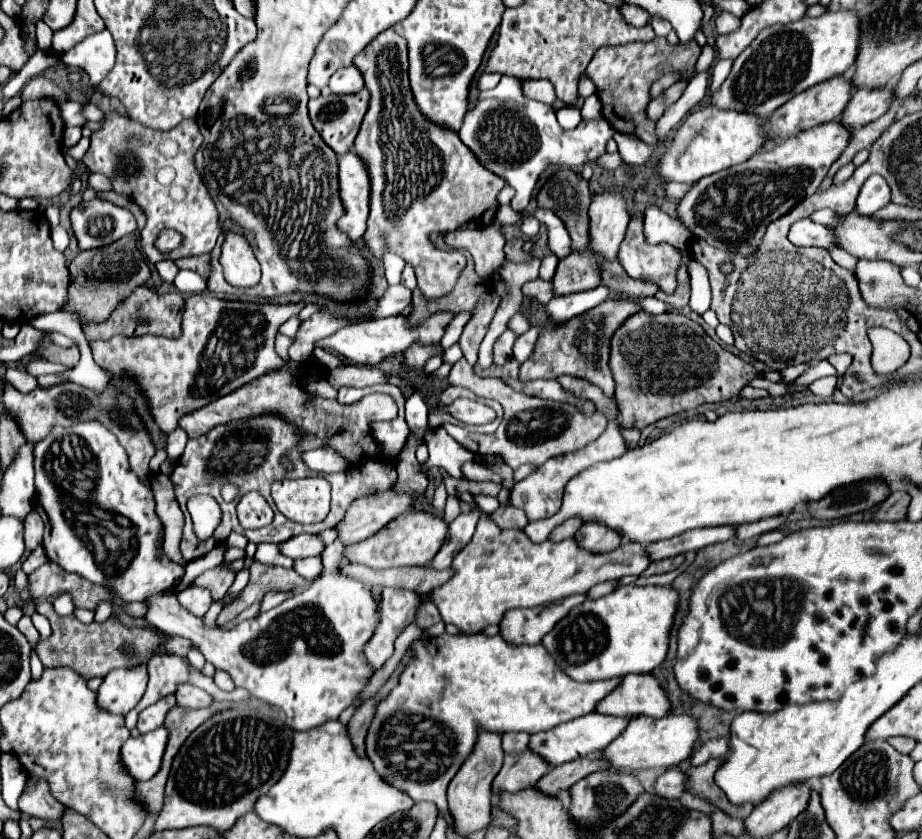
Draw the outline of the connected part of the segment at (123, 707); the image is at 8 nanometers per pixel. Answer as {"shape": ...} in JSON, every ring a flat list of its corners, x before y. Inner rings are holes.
{"shape":[[147,666,119,668,105,676,105,682,99,688,99,704,115,714,127,714,143,696,147,686],[105,690,115,690,105,694],[101,696,109,696,105,702]]}

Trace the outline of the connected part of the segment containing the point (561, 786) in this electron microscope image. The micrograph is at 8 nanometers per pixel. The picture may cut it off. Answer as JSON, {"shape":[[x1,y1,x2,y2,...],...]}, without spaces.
{"shape":[[579,758,579,760,555,766,549,774,545,774,539,780,535,788,541,788,549,796,557,796,561,790,569,790,581,778,607,768,609,768,609,762,603,758]]}

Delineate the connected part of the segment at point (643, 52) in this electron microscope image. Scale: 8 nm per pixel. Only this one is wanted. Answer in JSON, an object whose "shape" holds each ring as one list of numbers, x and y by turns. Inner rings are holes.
{"shape":[[655,38,651,42,633,42,633,44,621,44,621,46,603,46,595,52,587,76,597,86,597,96,603,104,603,116,609,120,609,124,623,134,639,136,641,140,655,144,655,122,651,122,645,114,645,106,649,104,649,88,651,84,663,74,671,70,681,70,681,78,689,76,693,72,693,66,701,54,701,48,695,40,683,46,671,46,665,38]]}

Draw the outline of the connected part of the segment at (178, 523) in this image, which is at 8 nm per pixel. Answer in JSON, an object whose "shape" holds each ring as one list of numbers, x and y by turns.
{"shape":[[157,474,151,480,151,486,155,490,157,516,161,516,163,524,165,524,165,552,169,552,169,556,173,556,173,560,177,560,177,564,185,566,185,560,181,560,181,554,179,554,179,540,181,540,185,518,175,500,171,478,165,474]]}

